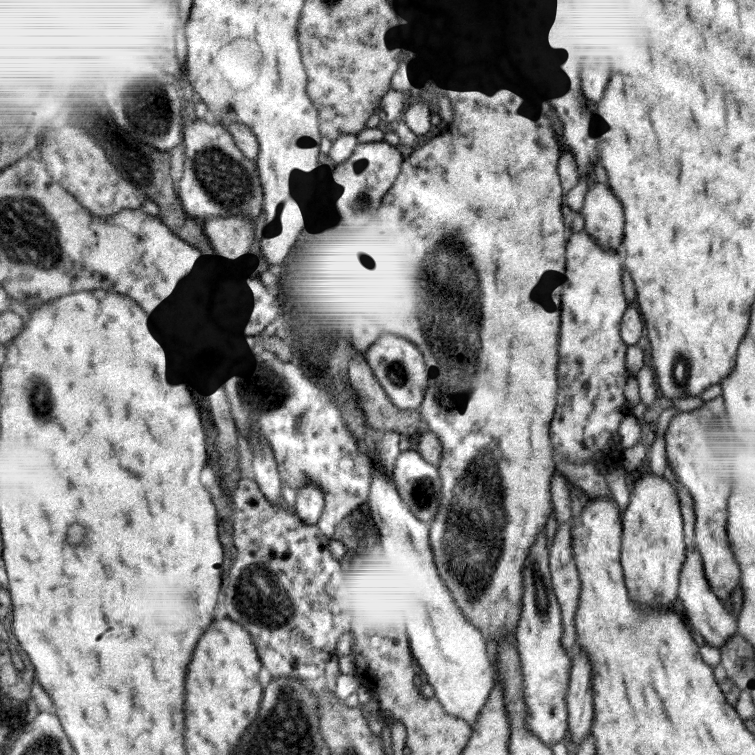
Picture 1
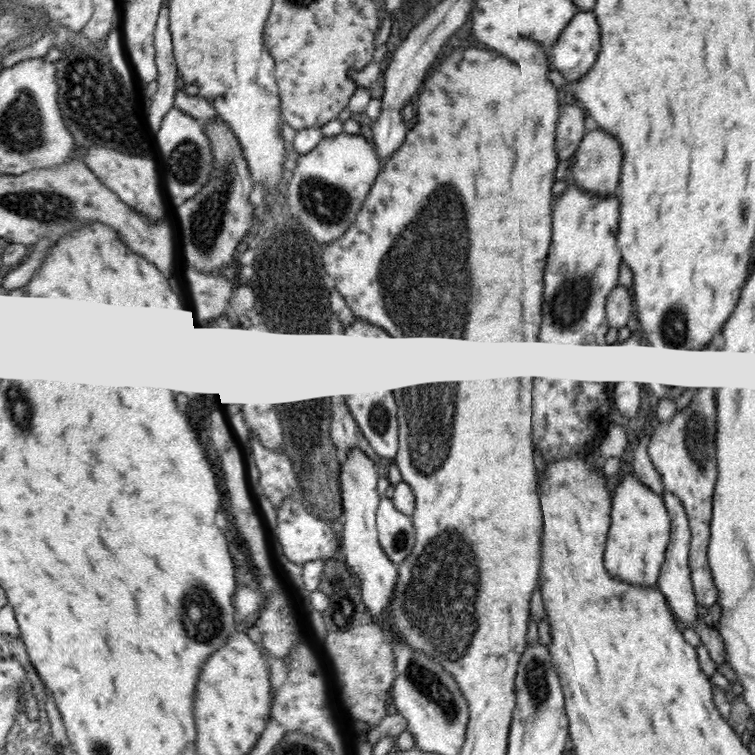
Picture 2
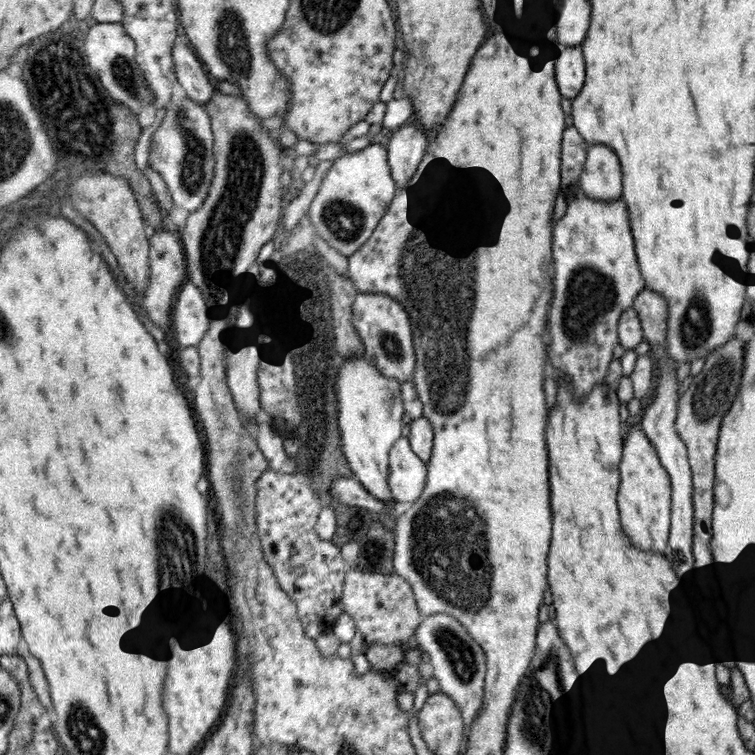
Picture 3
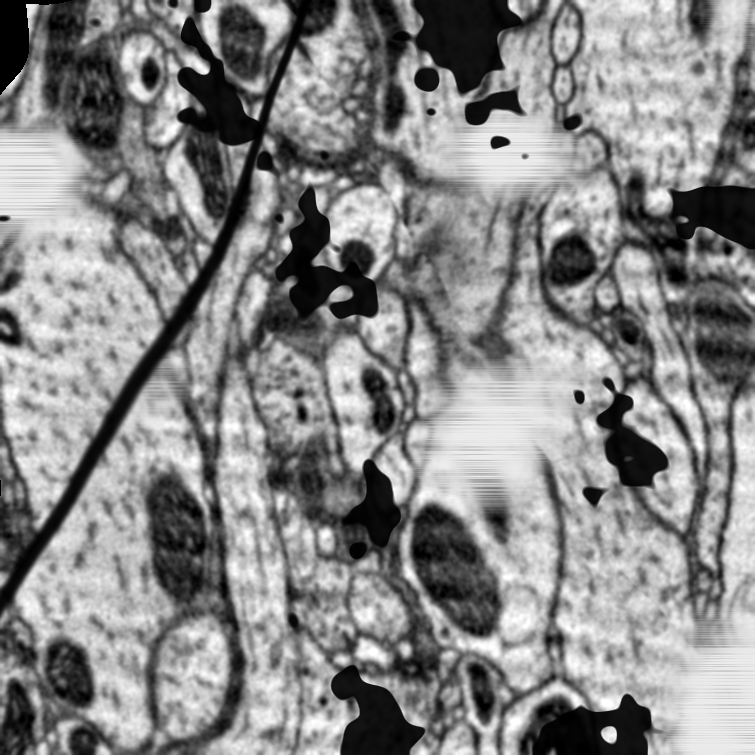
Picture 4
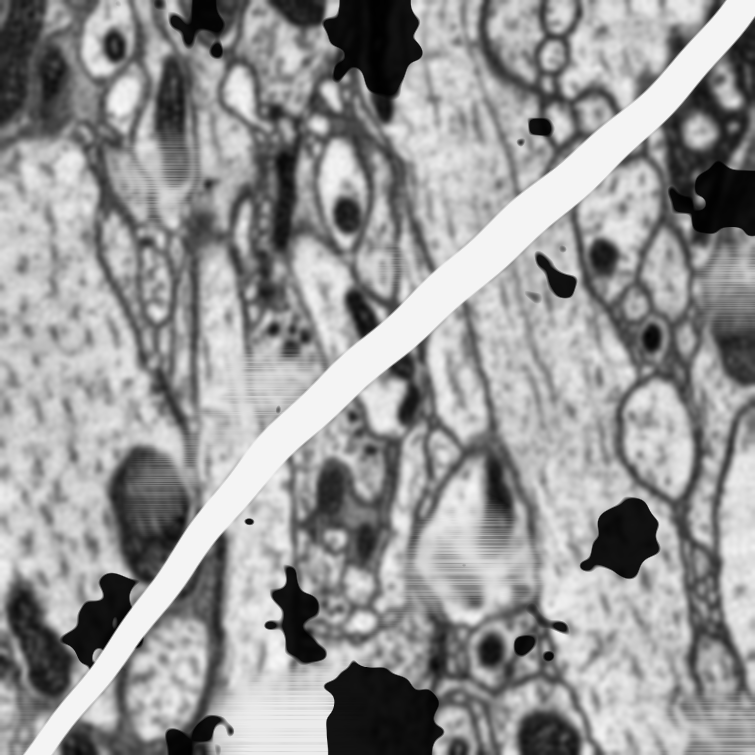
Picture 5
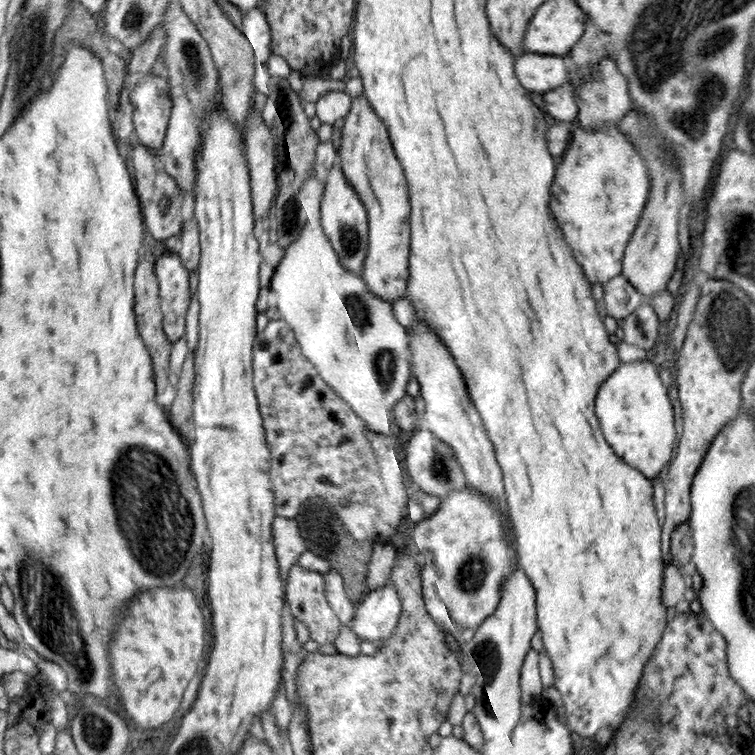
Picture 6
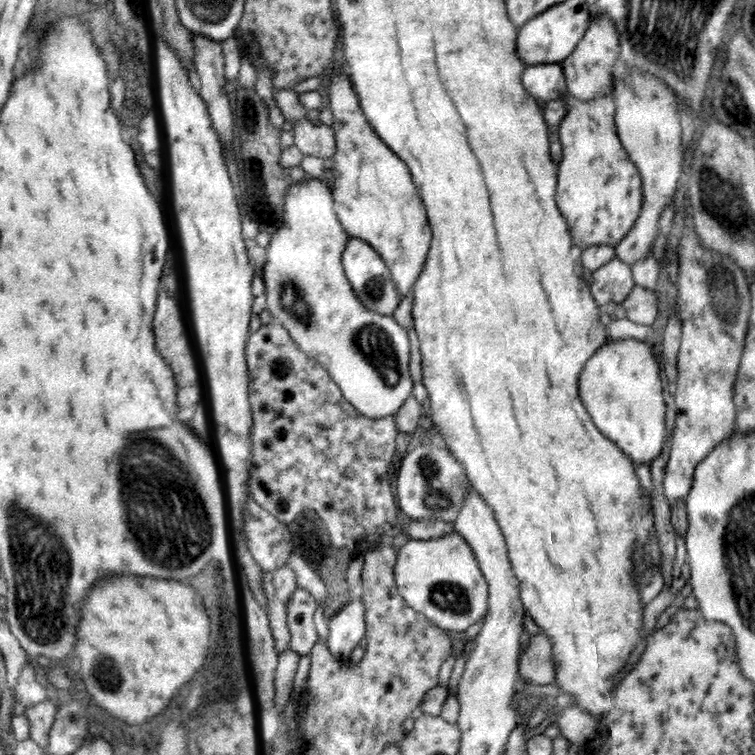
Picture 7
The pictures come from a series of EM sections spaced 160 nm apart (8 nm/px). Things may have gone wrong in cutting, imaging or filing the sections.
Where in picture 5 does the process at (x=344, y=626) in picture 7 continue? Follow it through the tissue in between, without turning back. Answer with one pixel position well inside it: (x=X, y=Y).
(x=413, y=474)

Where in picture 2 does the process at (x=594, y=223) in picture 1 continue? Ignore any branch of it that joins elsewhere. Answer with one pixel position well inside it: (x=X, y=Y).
(x=596, y=164)

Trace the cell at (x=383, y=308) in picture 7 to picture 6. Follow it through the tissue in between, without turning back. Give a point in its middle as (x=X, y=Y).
(x=345, y=217)

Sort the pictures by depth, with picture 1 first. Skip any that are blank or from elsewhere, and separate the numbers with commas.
1, 2, 3, 4, 5, 6, 7

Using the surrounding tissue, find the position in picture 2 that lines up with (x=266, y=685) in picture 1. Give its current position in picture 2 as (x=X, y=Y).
(x=293, y=707)

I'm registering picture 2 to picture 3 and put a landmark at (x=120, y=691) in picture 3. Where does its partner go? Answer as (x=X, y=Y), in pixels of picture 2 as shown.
(x=129, y=694)

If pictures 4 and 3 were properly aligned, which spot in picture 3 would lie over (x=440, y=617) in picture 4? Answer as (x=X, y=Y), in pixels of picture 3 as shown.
(x=428, y=598)

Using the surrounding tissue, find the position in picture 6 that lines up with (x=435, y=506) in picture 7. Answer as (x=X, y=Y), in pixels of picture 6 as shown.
(x=449, y=486)

